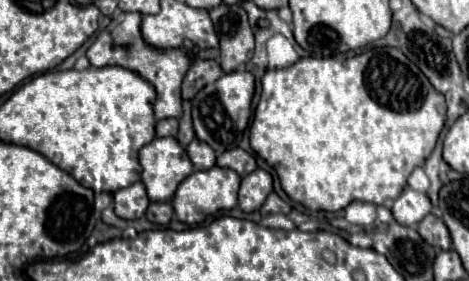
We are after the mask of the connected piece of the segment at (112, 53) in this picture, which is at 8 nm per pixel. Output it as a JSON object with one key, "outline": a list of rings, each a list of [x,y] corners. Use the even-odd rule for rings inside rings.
{"outline":[[[122,13],[120,19],[112,21],[106,31],[102,31],[94,43],[88,47],[86,57],[90,59],[92,67],[106,67],[106,65],[118,65],[128,71],[138,73],[142,79],[146,79],[154,89],[156,89],[156,101],[154,101],[154,115],[156,119],[168,119],[168,117],[180,117],[182,115],[182,97],[180,97],[180,85],[184,78],[184,73],[190,67],[190,57],[182,49],[168,49],[168,51],[158,51],[152,49],[142,41],[140,35],[140,13]]]}

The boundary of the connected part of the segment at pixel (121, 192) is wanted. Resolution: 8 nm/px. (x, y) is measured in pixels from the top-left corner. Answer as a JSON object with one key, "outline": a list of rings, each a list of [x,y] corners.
{"outline":[[[134,183],[130,187],[118,189],[114,193],[114,211],[122,219],[140,219],[148,207],[148,195],[142,183]]]}

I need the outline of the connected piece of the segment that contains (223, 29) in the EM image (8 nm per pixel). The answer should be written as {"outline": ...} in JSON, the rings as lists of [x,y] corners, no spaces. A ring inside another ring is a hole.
{"outline":[[[218,5],[210,11],[220,39],[220,65],[226,73],[236,71],[254,55],[254,35],[246,11],[240,5]]]}

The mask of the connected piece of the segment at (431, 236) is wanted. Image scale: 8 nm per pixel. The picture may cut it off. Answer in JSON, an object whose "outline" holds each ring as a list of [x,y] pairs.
{"outline":[[[426,215],[418,223],[416,229],[422,235],[422,239],[426,239],[426,243],[430,243],[436,251],[448,251],[452,247],[452,239],[450,239],[448,227],[444,225],[444,221],[440,217]]]}

